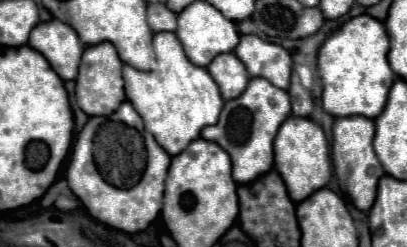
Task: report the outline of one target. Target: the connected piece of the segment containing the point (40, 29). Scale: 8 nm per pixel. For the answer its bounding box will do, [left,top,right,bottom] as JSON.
[29,20,83,80]

